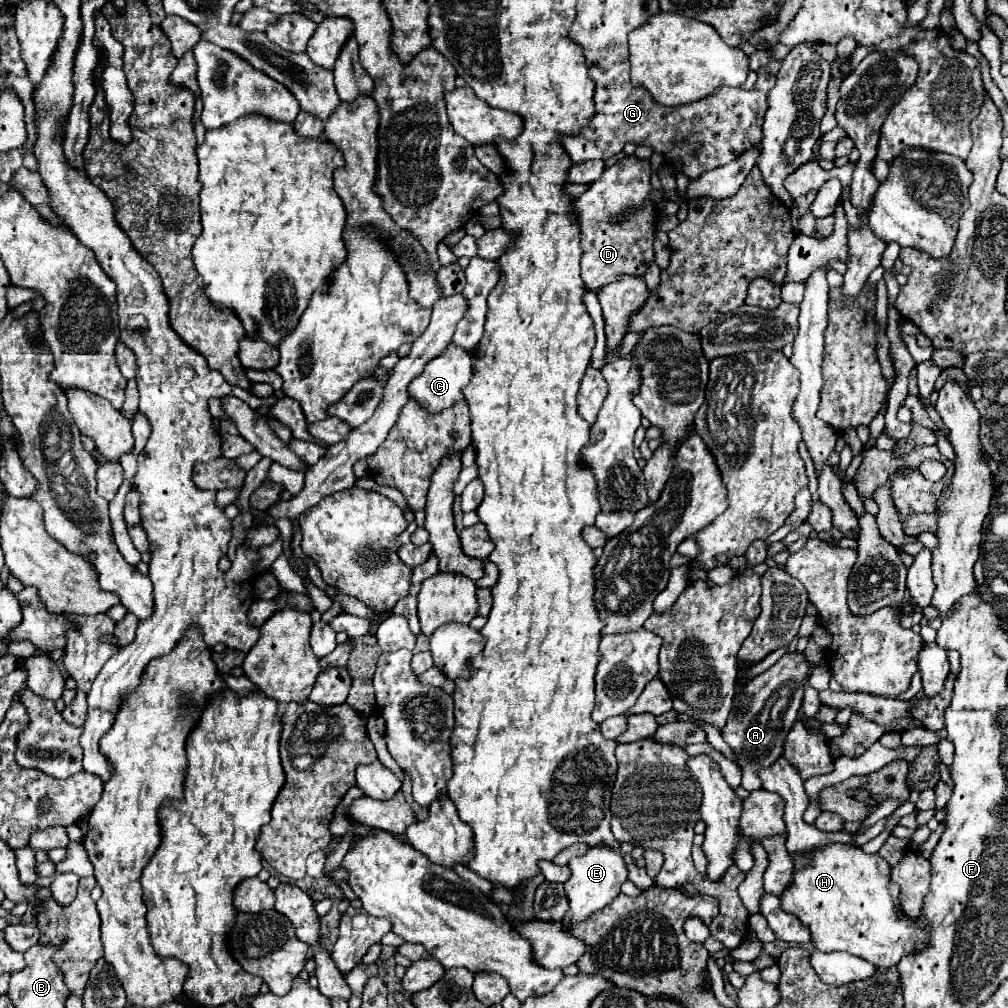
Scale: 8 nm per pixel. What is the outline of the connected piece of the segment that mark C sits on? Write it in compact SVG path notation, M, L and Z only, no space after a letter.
M449 345L439 357L431 359L425 367L425 371L411 381L409 395L427 411L427 413L439 413L443 409L449 409L457 401L463 399L463 387L469 383L473 373L473 357L471 351L461 349L457 345Z

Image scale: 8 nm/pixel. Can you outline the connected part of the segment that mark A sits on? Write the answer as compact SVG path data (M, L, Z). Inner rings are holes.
M799 651L785 653L771 669L767 669L765 673L757 675L755 679L751 679L747 683L745 691L753 695L753 701L751 701L751 707L747 709L747 713L729 715L727 725L723 727L721 733L723 733L723 739L727 741L727 745L739 757L739 765L743 771L741 785L747 791L761 789L761 779L757 777L757 771L761 767L769 767L771 763L777 761L777 757L783 755L783 743L785 743L785 737L787 737L791 725L799 717L803 689L805 689L805 681L809 677L811 669L813 669L813 665L807 661L805 653L799 653Z

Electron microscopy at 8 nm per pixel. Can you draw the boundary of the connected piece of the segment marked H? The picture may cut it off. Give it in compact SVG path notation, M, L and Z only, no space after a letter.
M827 845L823 849L815 849L811 863L801 859L795 863L793 885L785 889L781 903L785 911L797 915L801 923L811 929L811 943L815 949L823 953L847 951L873 963L877 969L891 969L901 957L929 945L929 927L919 925L917 919L897 911L899 887L891 883L889 871L887 861L883 861L879 855L867 855L855 845Z

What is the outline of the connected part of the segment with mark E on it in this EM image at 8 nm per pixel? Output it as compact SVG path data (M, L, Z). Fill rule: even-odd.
M591 847L583 857L575 857L573 861L569 861L569 869L571 877L569 881L565 881L565 893L569 899L569 911L563 917L565 927L587 921L593 913L609 905L619 895L619 887L627 879L627 867L623 859L607 847Z

